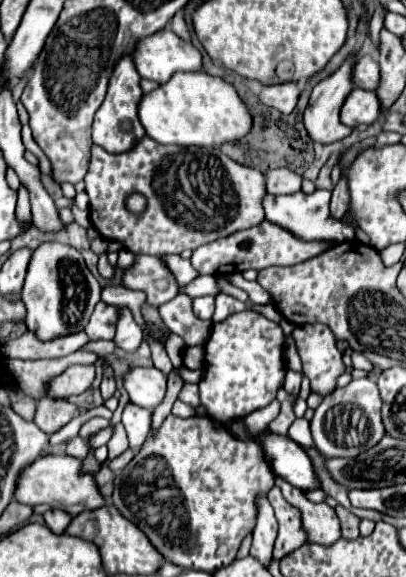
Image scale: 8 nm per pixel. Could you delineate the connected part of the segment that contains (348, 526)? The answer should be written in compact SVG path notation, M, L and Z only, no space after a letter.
M336 505L336 515L338 515L338 519L340 519L342 537L354 539L354 537L356 537L356 531L358 531L360 517L356 517L354 513L350 513L350 511L348 511L346 507L342 507L342 505Z

